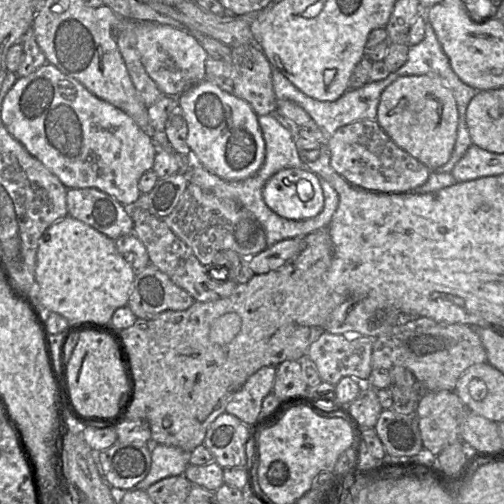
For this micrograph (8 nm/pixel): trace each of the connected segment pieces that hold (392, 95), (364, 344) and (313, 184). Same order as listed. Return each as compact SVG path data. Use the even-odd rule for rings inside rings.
M411 75L399 77L383 90L376 121L398 147L432 171L451 157L459 114L454 94L445 82L436 76Z
M324 332L310 346L307 361L315 364L322 381L336 385L344 377L368 381L371 374L373 338L362 334L333 334Z
M285 168L276 172L265 183L262 195L272 211L291 220L313 218L324 205L319 177L309 169Z

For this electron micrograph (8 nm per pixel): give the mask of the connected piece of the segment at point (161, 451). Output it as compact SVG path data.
M152 444L149 472L133 489L146 490L163 478L184 474L189 465L189 453L175 446Z

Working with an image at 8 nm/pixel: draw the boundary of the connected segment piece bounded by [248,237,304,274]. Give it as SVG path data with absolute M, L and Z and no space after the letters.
M303 237L281 240L248 258L248 266L254 274L275 270L292 260L303 248Z

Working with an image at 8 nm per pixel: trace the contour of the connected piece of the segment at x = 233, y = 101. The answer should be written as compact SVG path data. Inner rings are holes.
M205 79L177 97L177 102L183 110L188 127L186 142L191 150L192 163L197 163L229 181L244 180L257 173L265 160L265 140L259 126L258 115L245 100L225 92Z

